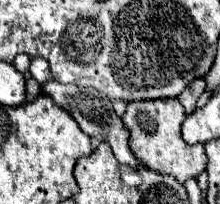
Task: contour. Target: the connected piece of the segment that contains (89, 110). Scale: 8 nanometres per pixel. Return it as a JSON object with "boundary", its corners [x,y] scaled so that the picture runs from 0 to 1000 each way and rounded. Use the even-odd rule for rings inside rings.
{"boundary":[[[223,387],[186,417],[186,466],[214,466],[250,495],[250,515],[268,515],[277,534],[295,534],[341,593],[350,613],[377,632],[377,652],[395,652],[405,672],[441,672],[450,691],[486,691],[514,730],[514,760],[532,770],[541,799],[586,809],[605,828],[641,828],[650,809],[614,779],[614,760],[586,730],[586,642],[559,623],[559,593],[523,564],[505,495],[450,456],[441,436],[414,426],[350,426],[350,417],[286,417],[250,387]]]}

